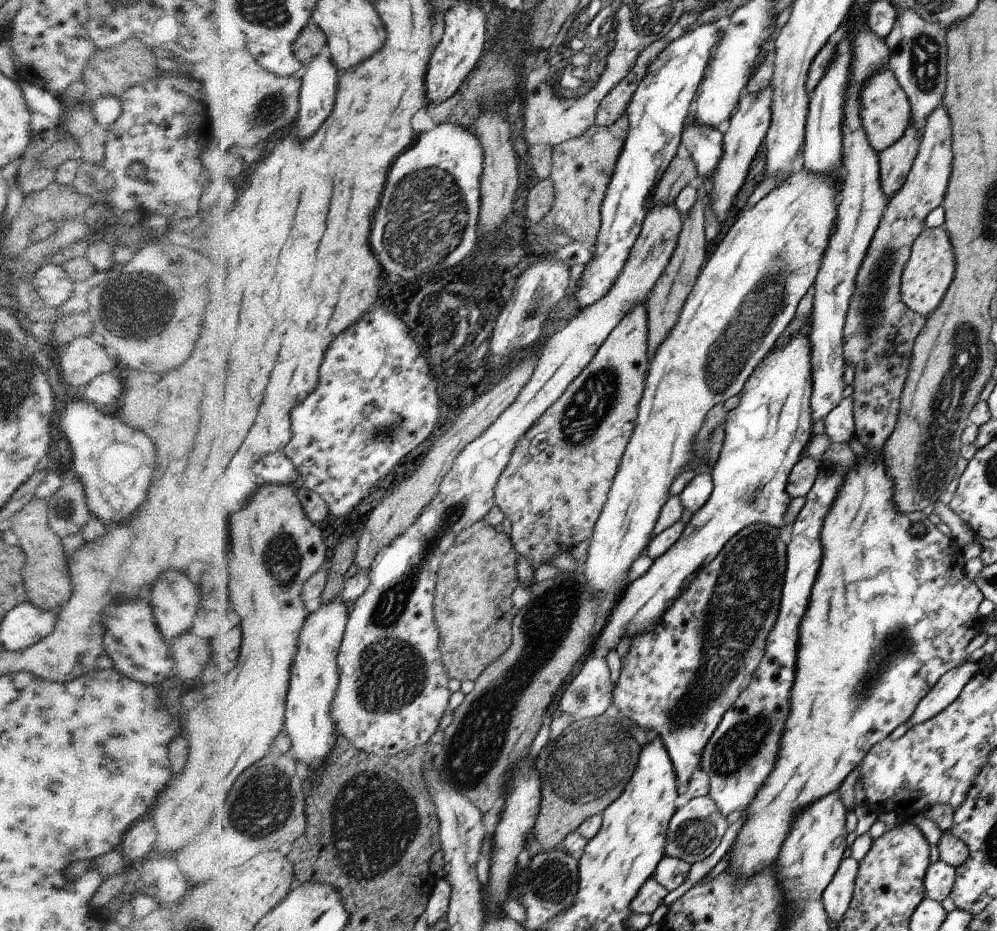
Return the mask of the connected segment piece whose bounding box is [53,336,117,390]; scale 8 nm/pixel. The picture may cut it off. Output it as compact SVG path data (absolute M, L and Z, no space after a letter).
M87 336L73 339L62 348L61 352L54 358L54 364L62 368L62 378L70 382L70 386L78 386L78 390L85 388L96 376L103 373L115 372L117 360L109 350L93 342Z

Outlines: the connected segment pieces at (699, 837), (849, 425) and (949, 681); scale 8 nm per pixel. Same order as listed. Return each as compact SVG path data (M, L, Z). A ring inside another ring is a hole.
M708 795L695 797L678 807L675 817L671 819L667 830L666 856L684 860L690 865L704 861L715 853L729 828L727 818L724 818L714 799Z
M852 396L844 398L824 420L825 434L832 442L838 445L848 444L855 437Z
M964 663L944 674L939 685L936 685L931 693L919 703L915 714L912 714L912 717L907 721L908 726L924 723L945 710L960 697L962 690L972 678L975 678L978 672L980 670L977 663Z

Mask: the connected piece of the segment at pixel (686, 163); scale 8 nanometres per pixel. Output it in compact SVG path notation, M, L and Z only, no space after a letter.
M676 154L671 166L663 174L662 180L656 187L652 206L668 205L678 196L686 186L696 183L698 172L692 158L680 158Z

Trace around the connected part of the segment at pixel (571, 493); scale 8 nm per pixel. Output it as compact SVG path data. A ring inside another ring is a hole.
M639 305L633 310L630 310L630 313L616 326L616 329L612 330L610 337L600 346L599 353L595 355L595 359L583 373L571 383L571 386L563 397L528 430L527 434L524 434L523 438L520 438L507 469L499 479L495 495L498 506L505 511L505 516L512 521L512 535L510 538L515 552L518 556L523 556L526 560L529 560L533 566L533 570L536 570L542 563L550 563L562 552L571 551L572 548L576 547L580 542L592 538L595 526L602 516L603 507L607 503L608 496L610 496L611 487L614 485L615 478L618 476L619 467L622 465L623 455L627 449L626 444L628 444L628 440L630 440L630 434L632 434L632 430L634 430L634 424L638 421L638 407L643 398L642 390L644 390L644 384L646 384L646 376L648 376L648 372L650 372L650 370L648 370L648 368L650 368L648 354L649 328L646 324L646 310L642 308L642 305Z

